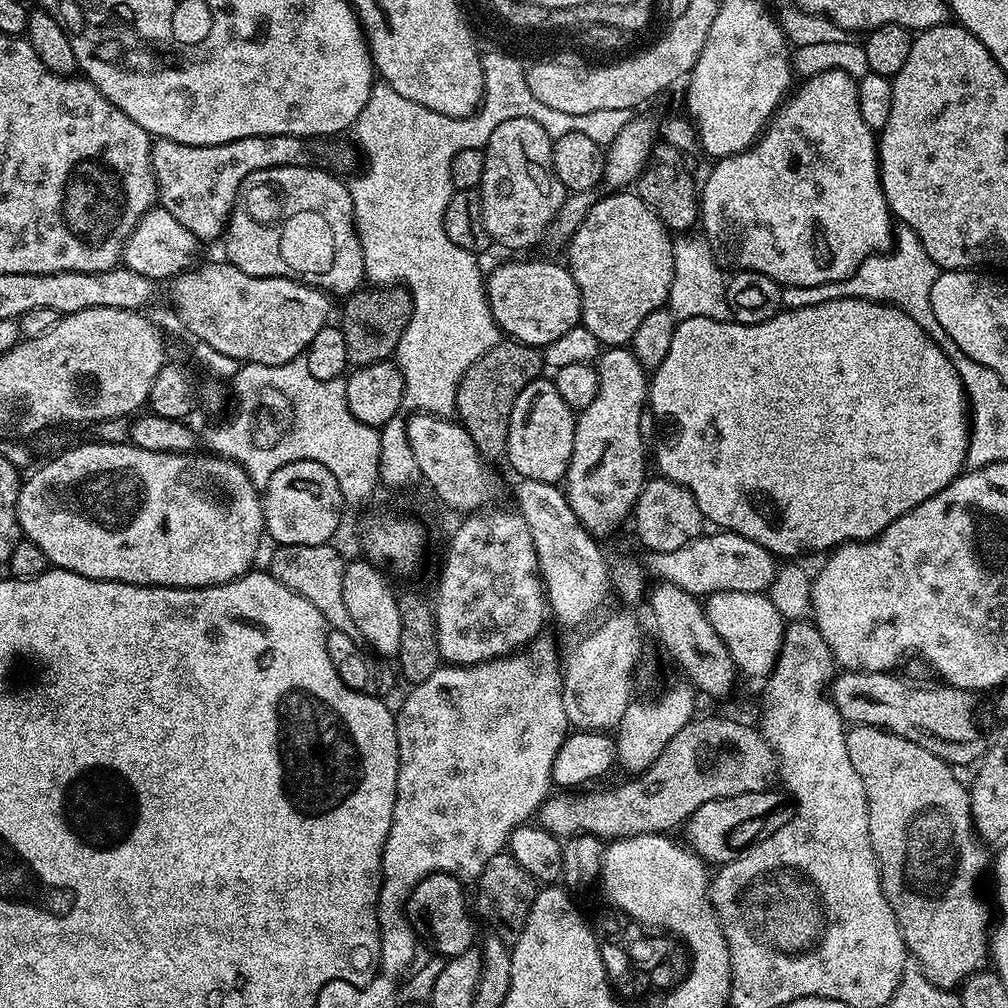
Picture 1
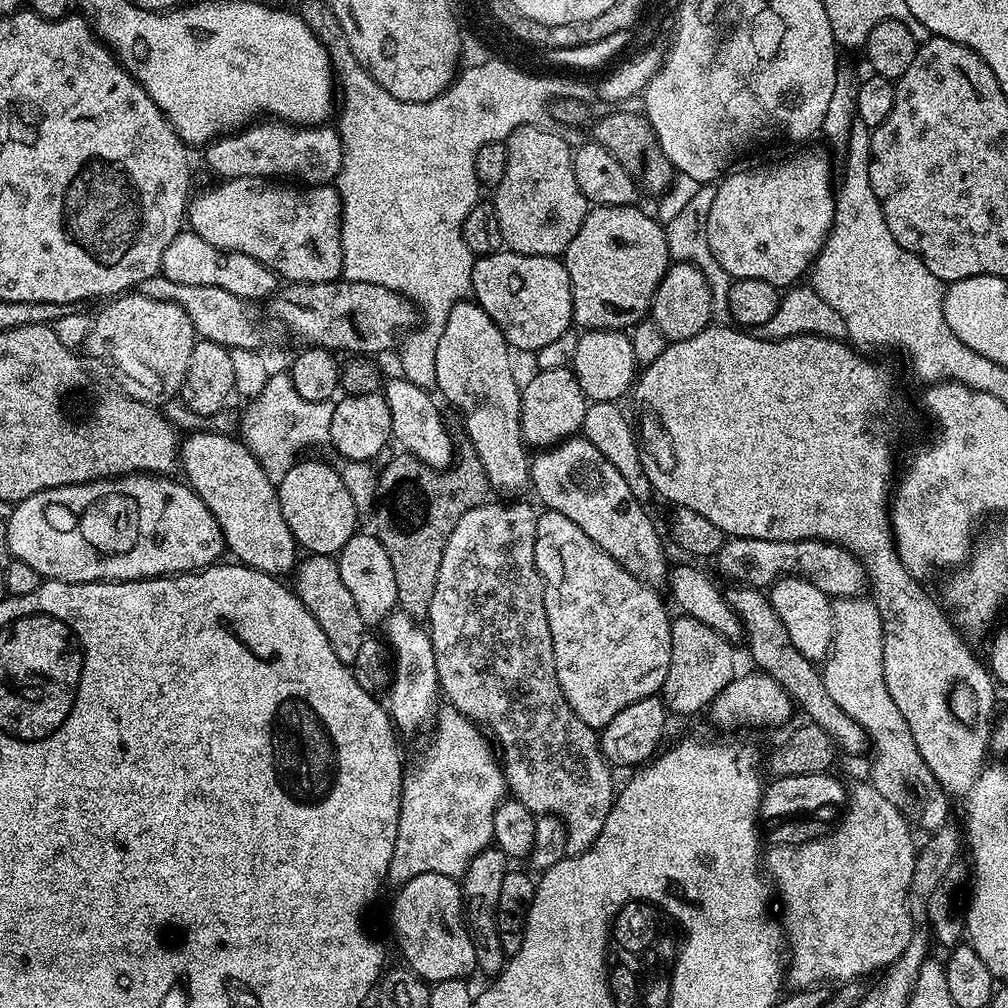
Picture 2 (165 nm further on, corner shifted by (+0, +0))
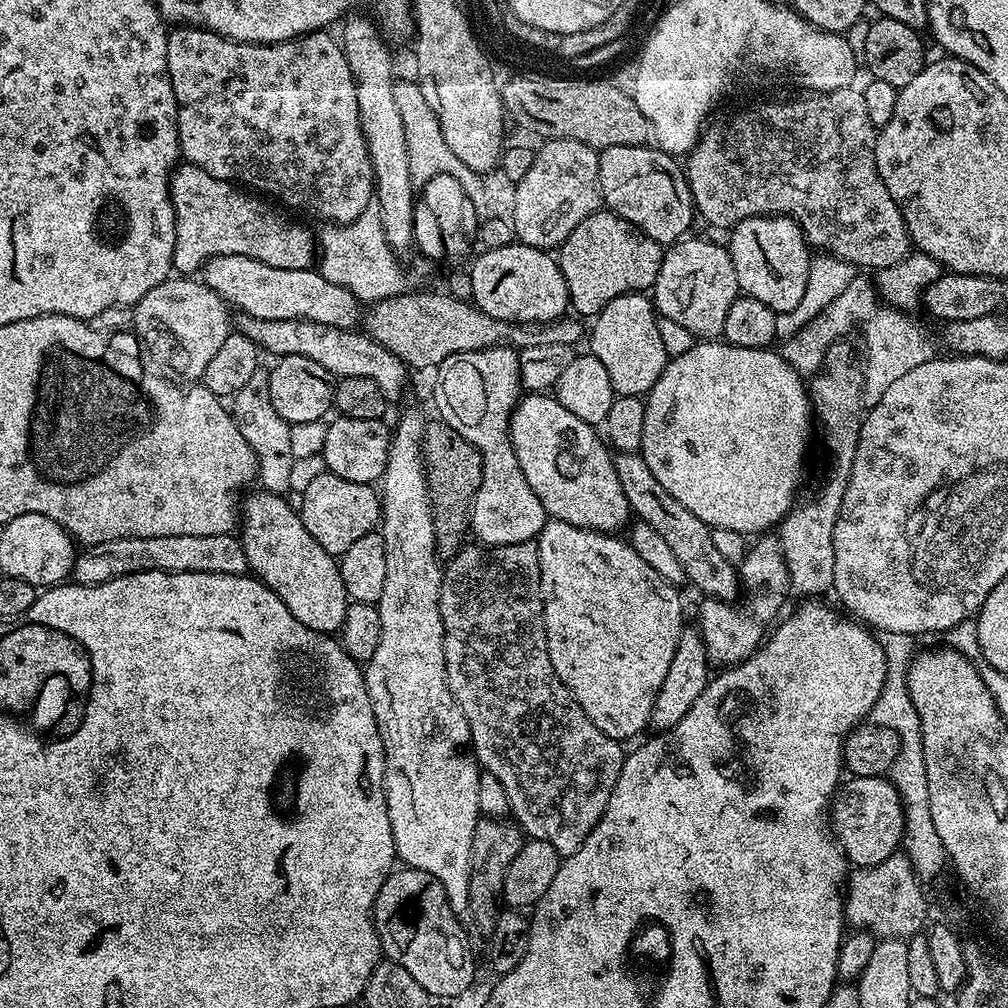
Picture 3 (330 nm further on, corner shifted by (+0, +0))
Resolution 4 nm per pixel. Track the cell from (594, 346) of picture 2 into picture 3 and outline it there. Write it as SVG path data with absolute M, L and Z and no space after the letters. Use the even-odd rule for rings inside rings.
M627 292L610 302L590 324L590 354L602 362L610 374L610 386L617 397L643 397L658 382L662 370L669 362L666 346L658 334L657 311L653 301L644 292Z

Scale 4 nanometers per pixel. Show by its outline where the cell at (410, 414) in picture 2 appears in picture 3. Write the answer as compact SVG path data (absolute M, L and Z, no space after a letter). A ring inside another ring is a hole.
M245 314L239 319L241 320L238 331L246 338L250 338L250 342L254 342L256 347L265 353L273 352L273 357L310 358L310 362L318 362L318 366L322 366L322 370L326 370L333 378L369 376L374 378L374 382L378 382L378 390L382 390L382 394L390 402L396 402L404 392L404 383L410 375L407 365L394 354L390 354L386 346L374 342L363 330L335 328L305 320L267 320Z

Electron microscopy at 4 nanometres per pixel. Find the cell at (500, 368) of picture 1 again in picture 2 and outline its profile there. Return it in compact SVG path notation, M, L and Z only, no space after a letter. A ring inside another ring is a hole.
M460 422L448 424L448 433L452 436L455 449L454 463L451 468L439 469L426 466L418 458L407 454L399 454L378 472L378 503L374 508L376 528L374 535L386 546L386 554L390 554L390 566L394 566L394 582L398 582L397 605L407 612L413 620L420 622L427 617L430 610L430 598L434 598L434 586L438 586L438 566L442 566L442 554L446 550L446 542L450 542L450 534L458 526L458 518L474 506L489 503L490 489L486 478L486 469L482 466L482 458L478 458L478 450L464 433L464 425Z

